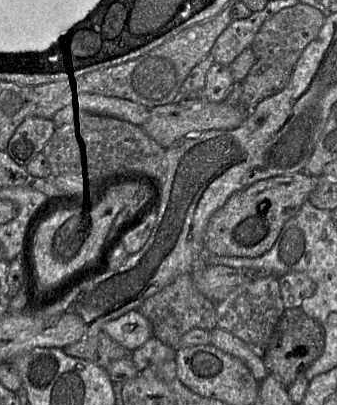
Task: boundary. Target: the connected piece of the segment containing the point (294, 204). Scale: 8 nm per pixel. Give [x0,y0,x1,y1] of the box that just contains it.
[204,171,317,257]

